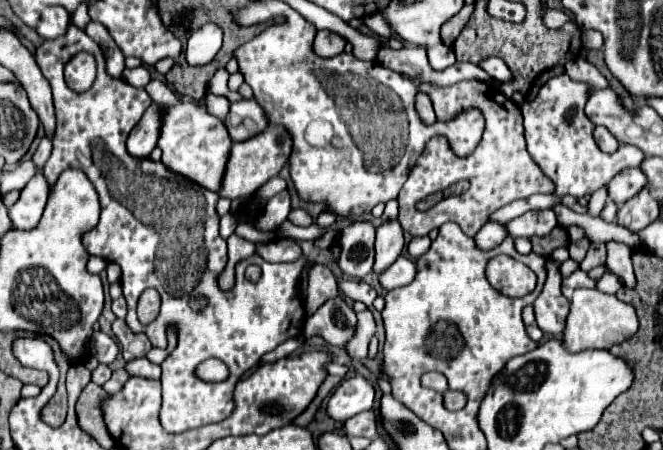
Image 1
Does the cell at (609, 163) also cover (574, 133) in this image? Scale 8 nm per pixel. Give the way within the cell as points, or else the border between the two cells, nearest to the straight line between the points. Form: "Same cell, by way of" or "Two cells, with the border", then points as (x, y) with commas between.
Same cell, by way of (587, 143), (580, 136)

